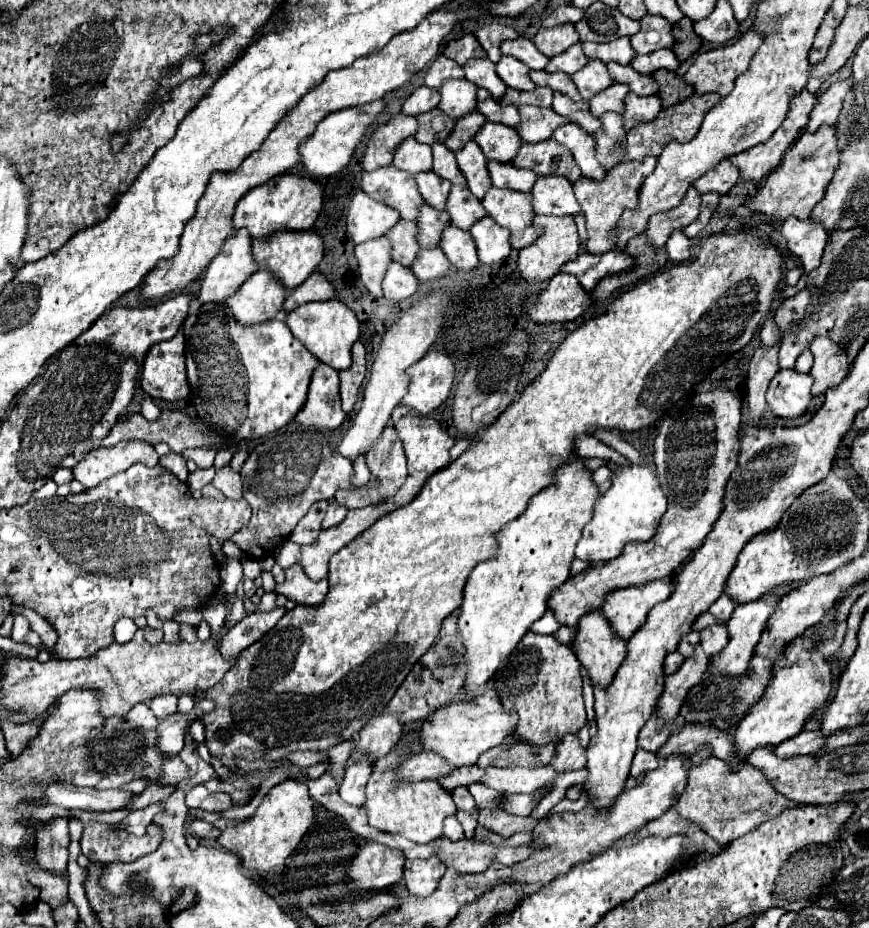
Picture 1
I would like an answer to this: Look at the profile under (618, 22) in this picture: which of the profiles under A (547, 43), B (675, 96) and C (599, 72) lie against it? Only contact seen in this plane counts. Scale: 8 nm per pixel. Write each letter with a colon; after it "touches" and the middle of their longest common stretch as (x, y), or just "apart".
A: touches (577, 32)
B: apart
C: apart

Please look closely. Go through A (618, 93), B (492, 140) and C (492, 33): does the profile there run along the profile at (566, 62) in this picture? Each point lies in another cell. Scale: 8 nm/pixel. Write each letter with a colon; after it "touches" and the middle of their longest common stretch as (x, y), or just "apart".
A: apart
B: apart
C: apart

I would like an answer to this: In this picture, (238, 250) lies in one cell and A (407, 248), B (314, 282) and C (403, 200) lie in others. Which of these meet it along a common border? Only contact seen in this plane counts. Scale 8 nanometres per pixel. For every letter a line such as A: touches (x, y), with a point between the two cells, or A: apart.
A: apart
B: apart
C: apart

